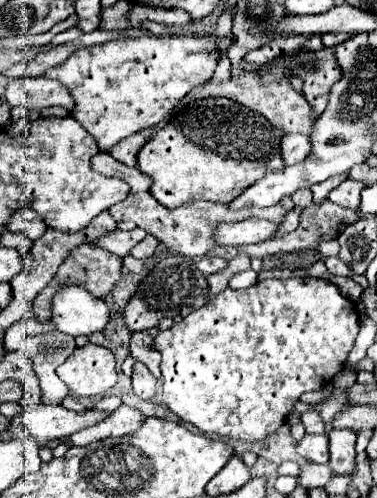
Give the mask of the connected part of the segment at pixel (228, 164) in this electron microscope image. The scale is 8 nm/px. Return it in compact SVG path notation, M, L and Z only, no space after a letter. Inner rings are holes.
M206 97L176 109L170 121L140 147L136 167L150 177L152 197L166 207L194 199L230 203L266 171L284 169L280 139L282 133L264 115L228 97Z

